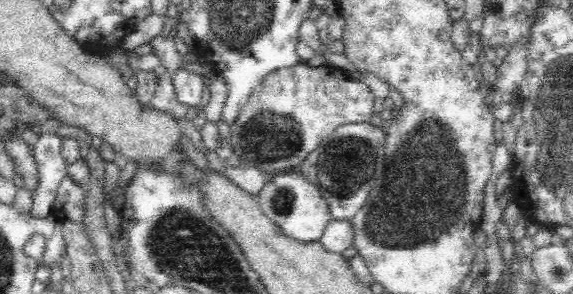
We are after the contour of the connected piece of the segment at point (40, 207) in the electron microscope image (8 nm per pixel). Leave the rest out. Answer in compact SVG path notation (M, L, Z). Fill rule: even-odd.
M42 131L32 150L37 182L31 188L32 217L48 218L52 216L55 194L61 181L68 176L68 164L62 157L59 135Z

